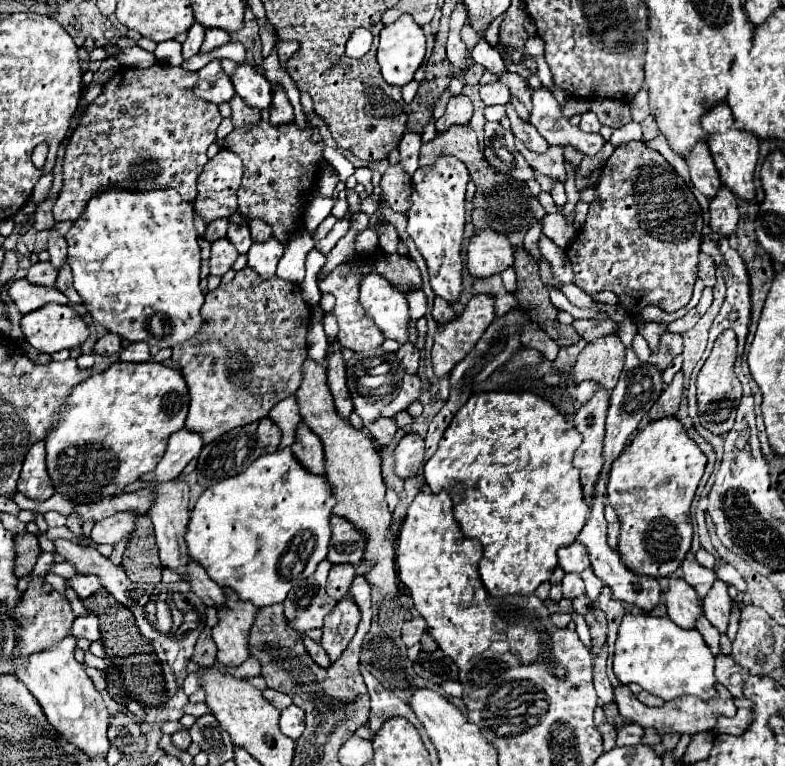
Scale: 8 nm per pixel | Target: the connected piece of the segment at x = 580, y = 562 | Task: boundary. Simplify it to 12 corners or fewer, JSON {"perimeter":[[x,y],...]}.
{"perimeter":[[581,543],[557,551],[565,573],[581,573],[591,567]]}

